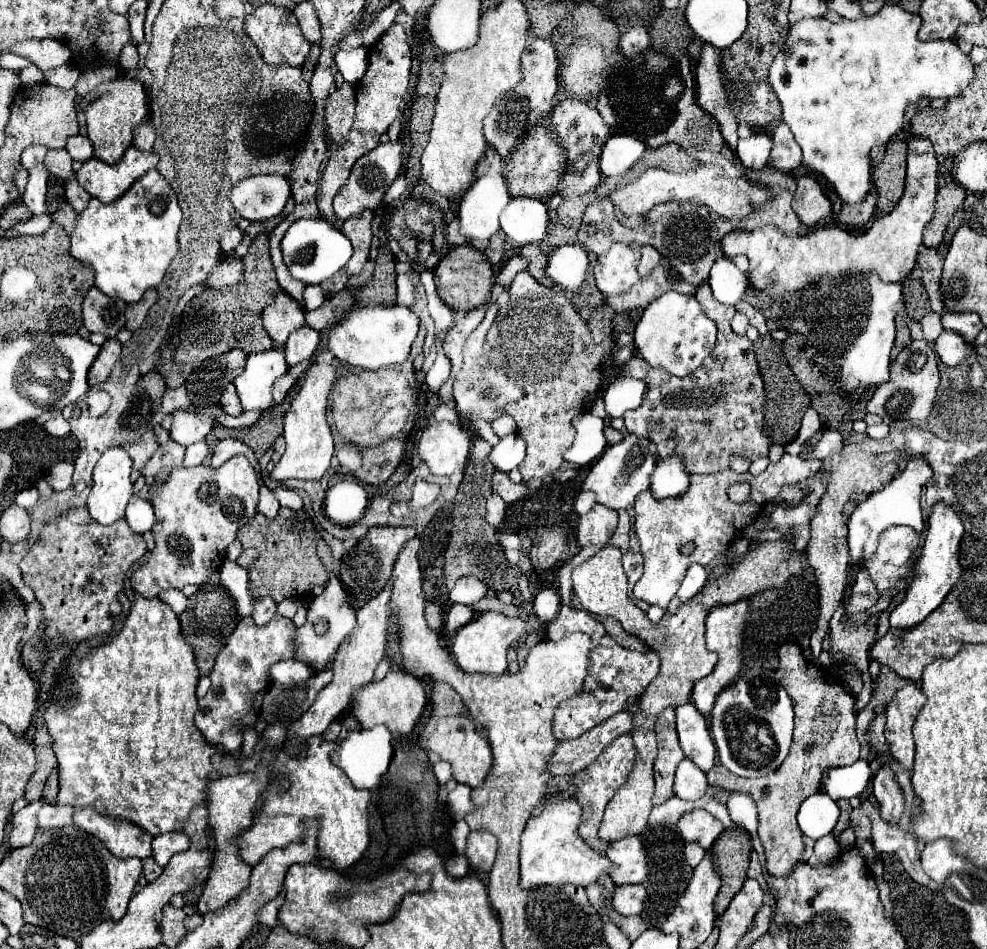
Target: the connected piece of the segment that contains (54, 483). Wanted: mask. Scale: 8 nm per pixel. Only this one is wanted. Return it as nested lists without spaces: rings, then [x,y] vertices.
[[[58,462],[50,468],[46,480],[48,484],[56,490],[56,492],[62,492],[62,490],[68,490],[70,484],[72,484],[72,474],[74,474],[74,466],[70,462]]]

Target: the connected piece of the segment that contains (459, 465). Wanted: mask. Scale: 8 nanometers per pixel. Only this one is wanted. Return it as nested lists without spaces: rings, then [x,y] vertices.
[[[430,420],[418,438],[418,456],[424,464],[428,464],[434,476],[452,476],[454,472],[460,472],[466,466],[468,454],[472,448],[472,440],[474,440],[474,432],[468,426],[464,428],[452,422]]]

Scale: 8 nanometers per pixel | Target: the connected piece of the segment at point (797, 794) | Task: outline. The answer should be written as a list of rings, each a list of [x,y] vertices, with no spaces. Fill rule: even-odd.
[[[784,644],[778,650],[780,666],[776,670],[776,678],[786,688],[794,702],[796,726],[794,726],[794,742],[790,754],[782,762],[782,766],[762,778],[740,778],[730,774],[724,766],[716,764],[706,776],[710,786],[748,792],[758,804],[758,836],[762,840],[764,856],[766,856],[766,872],[772,876],[786,876],[800,860],[804,850],[802,832],[796,824],[796,812],[800,804],[820,792],[820,776],[826,768],[854,764],[860,758],[860,744],[856,740],[854,722],[854,696],[844,690],[844,684],[830,676],[818,662],[804,660],[798,644]]]

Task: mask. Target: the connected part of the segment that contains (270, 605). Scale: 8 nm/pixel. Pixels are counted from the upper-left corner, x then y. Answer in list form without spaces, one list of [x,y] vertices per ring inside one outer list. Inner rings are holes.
[[[266,596],[266,598],[258,598],[258,600],[254,602],[252,620],[254,620],[258,626],[270,622],[270,618],[272,618],[274,614],[276,614],[276,602],[274,602],[270,596]]]

